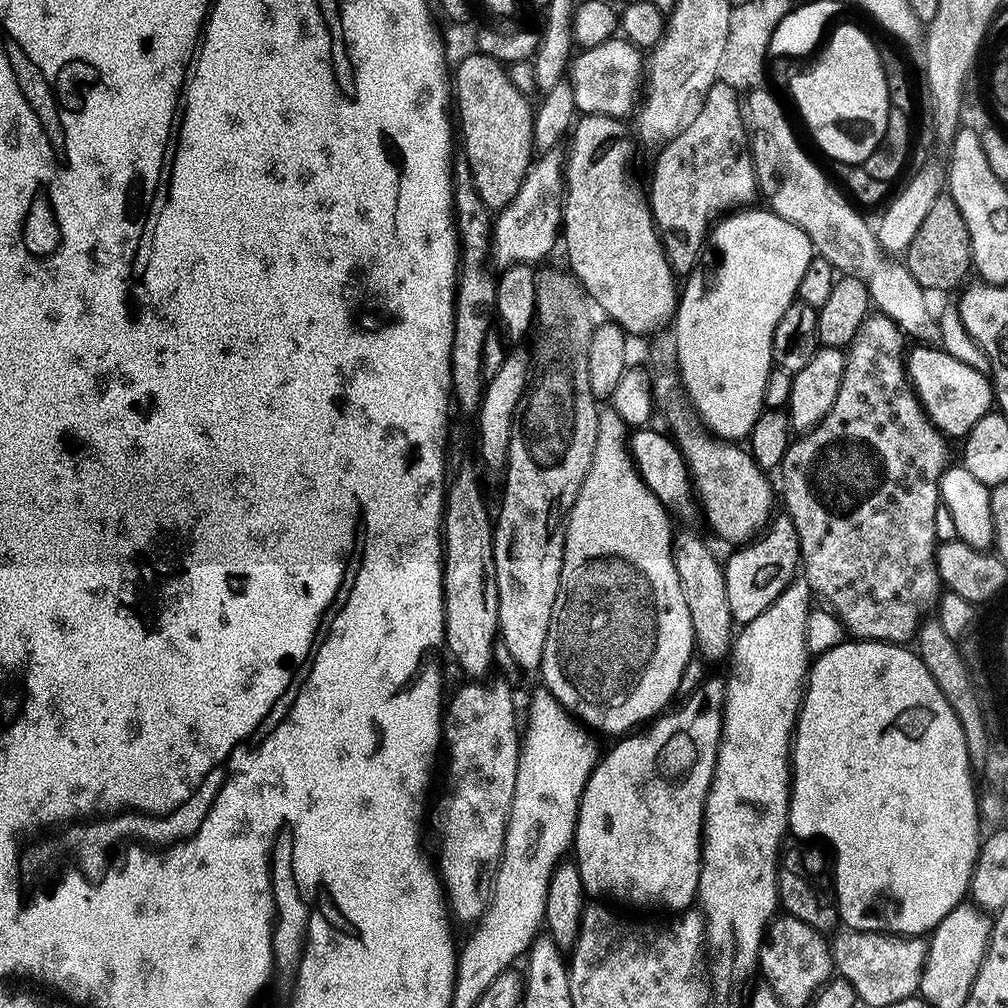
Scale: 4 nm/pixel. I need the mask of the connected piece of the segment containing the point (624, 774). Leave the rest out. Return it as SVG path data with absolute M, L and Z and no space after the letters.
M705 679L693 696L680 702L684 704L677 703L671 710L655 717L643 730L617 739L620 741L605 756L603 753L599 757L580 799L574 837L574 863L589 897L621 900L636 908L665 908L672 912L668 914L683 913L697 903L704 814L708 791L716 774L720 735L724 733L725 687L723 679Z

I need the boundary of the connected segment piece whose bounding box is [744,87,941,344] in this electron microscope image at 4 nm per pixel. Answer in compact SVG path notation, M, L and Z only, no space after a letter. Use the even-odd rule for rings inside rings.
M765 87L752 89L744 100L744 108L747 119L752 126L750 136L750 151L752 164L755 166L757 189L768 200L769 209L787 221L798 225L807 234L812 242L815 253L826 258L832 267L841 275L855 276L868 287L868 296L877 311L890 317L905 335L918 339L922 344L934 344L941 338L939 319L930 314L928 304L929 295L917 279L909 272L908 266L903 261L896 261L895 257L884 252L877 240L875 229L868 224L856 211L858 211L849 199L841 194L828 182L819 168L804 154L798 146L792 128L779 104L779 102L767 91Z

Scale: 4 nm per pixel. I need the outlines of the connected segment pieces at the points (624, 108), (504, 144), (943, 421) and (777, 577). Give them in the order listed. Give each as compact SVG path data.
M609 38L598 46L577 51L571 57L572 100L581 108L581 113L628 118L637 111L646 80L646 60L641 49L631 41L616 39Z
M472 50L469 56L460 60L460 65L454 68L454 112L458 117L458 132L464 135L464 152L474 186L493 210L501 210L518 194L519 187L527 176L528 168L534 161L534 145L532 142L533 105L528 105L529 97L514 86L509 76L509 69L503 63L477 50Z
M916 346L906 356L908 379L916 390L916 397L924 407L924 413L932 419L945 437L967 437L970 429L987 412L994 408L994 384L985 373L979 372L958 358L952 357L940 346Z
M780 514L769 523L759 538L737 547L733 552L736 553L729 560L723 561L726 598L730 601L733 621L743 626L754 622L754 618L766 611L797 579L802 568L800 539L794 522L787 515Z

